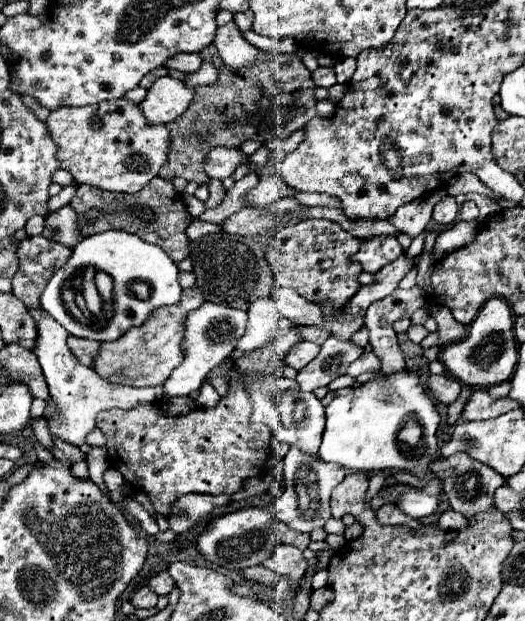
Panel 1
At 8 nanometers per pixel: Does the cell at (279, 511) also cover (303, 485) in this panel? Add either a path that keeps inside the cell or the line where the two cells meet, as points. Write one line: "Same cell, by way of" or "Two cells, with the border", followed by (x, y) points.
Same cell, by way of (299, 514)

